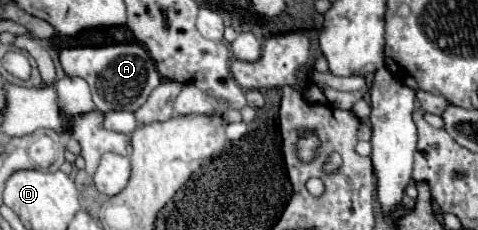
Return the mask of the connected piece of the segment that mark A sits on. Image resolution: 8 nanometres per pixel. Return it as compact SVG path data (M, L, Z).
M120 43L106 47L68 47L60 49L60 63L66 75L84 77L92 89L92 99L98 109L108 111L136 111L144 105L154 87L162 83L160 73L150 53L140 43Z

